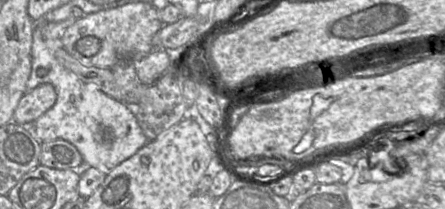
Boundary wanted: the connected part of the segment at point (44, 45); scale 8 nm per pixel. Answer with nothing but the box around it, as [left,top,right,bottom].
[26,17,149,174]

